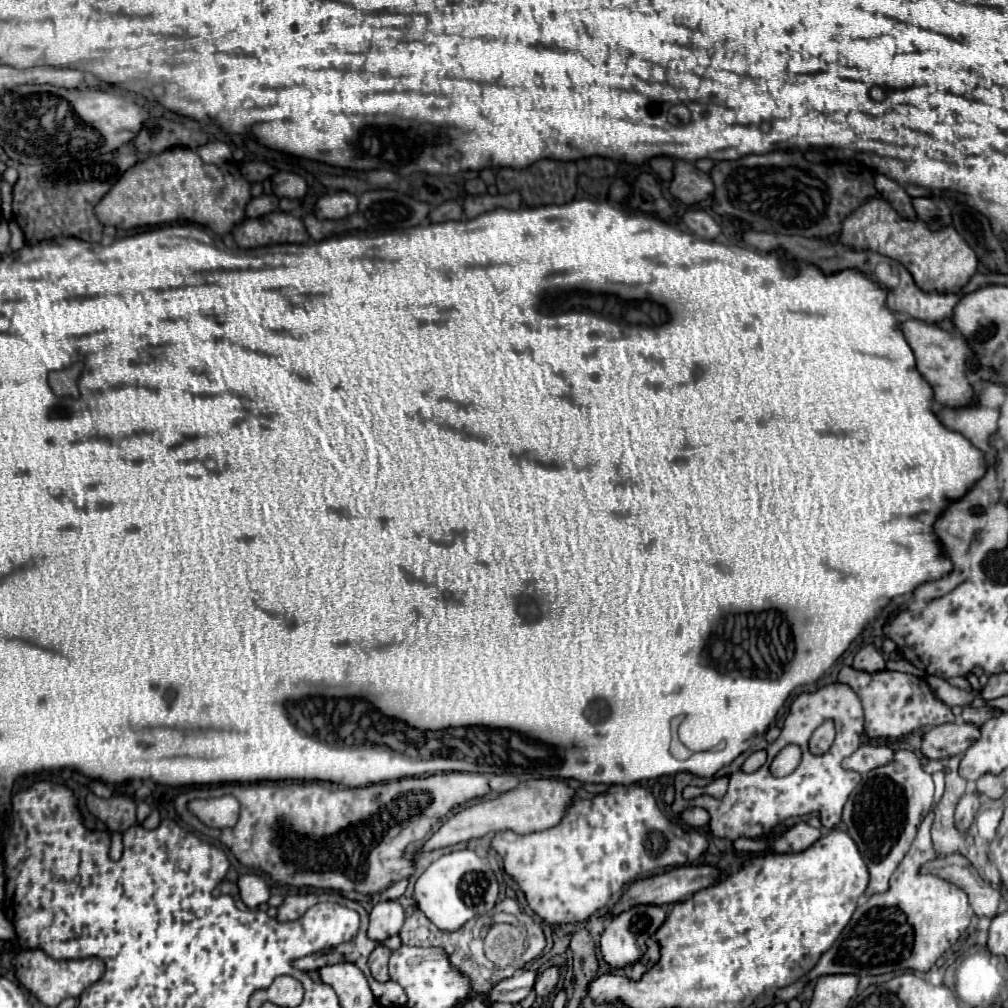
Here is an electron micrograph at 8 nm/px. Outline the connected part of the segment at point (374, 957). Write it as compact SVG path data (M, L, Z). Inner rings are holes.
M378 946L374 948L374 952L370 954L368 958L368 966L370 966L370 972L374 979L379 982L386 982L390 980L388 974L388 958L390 958L390 950L384 948L384 946Z

